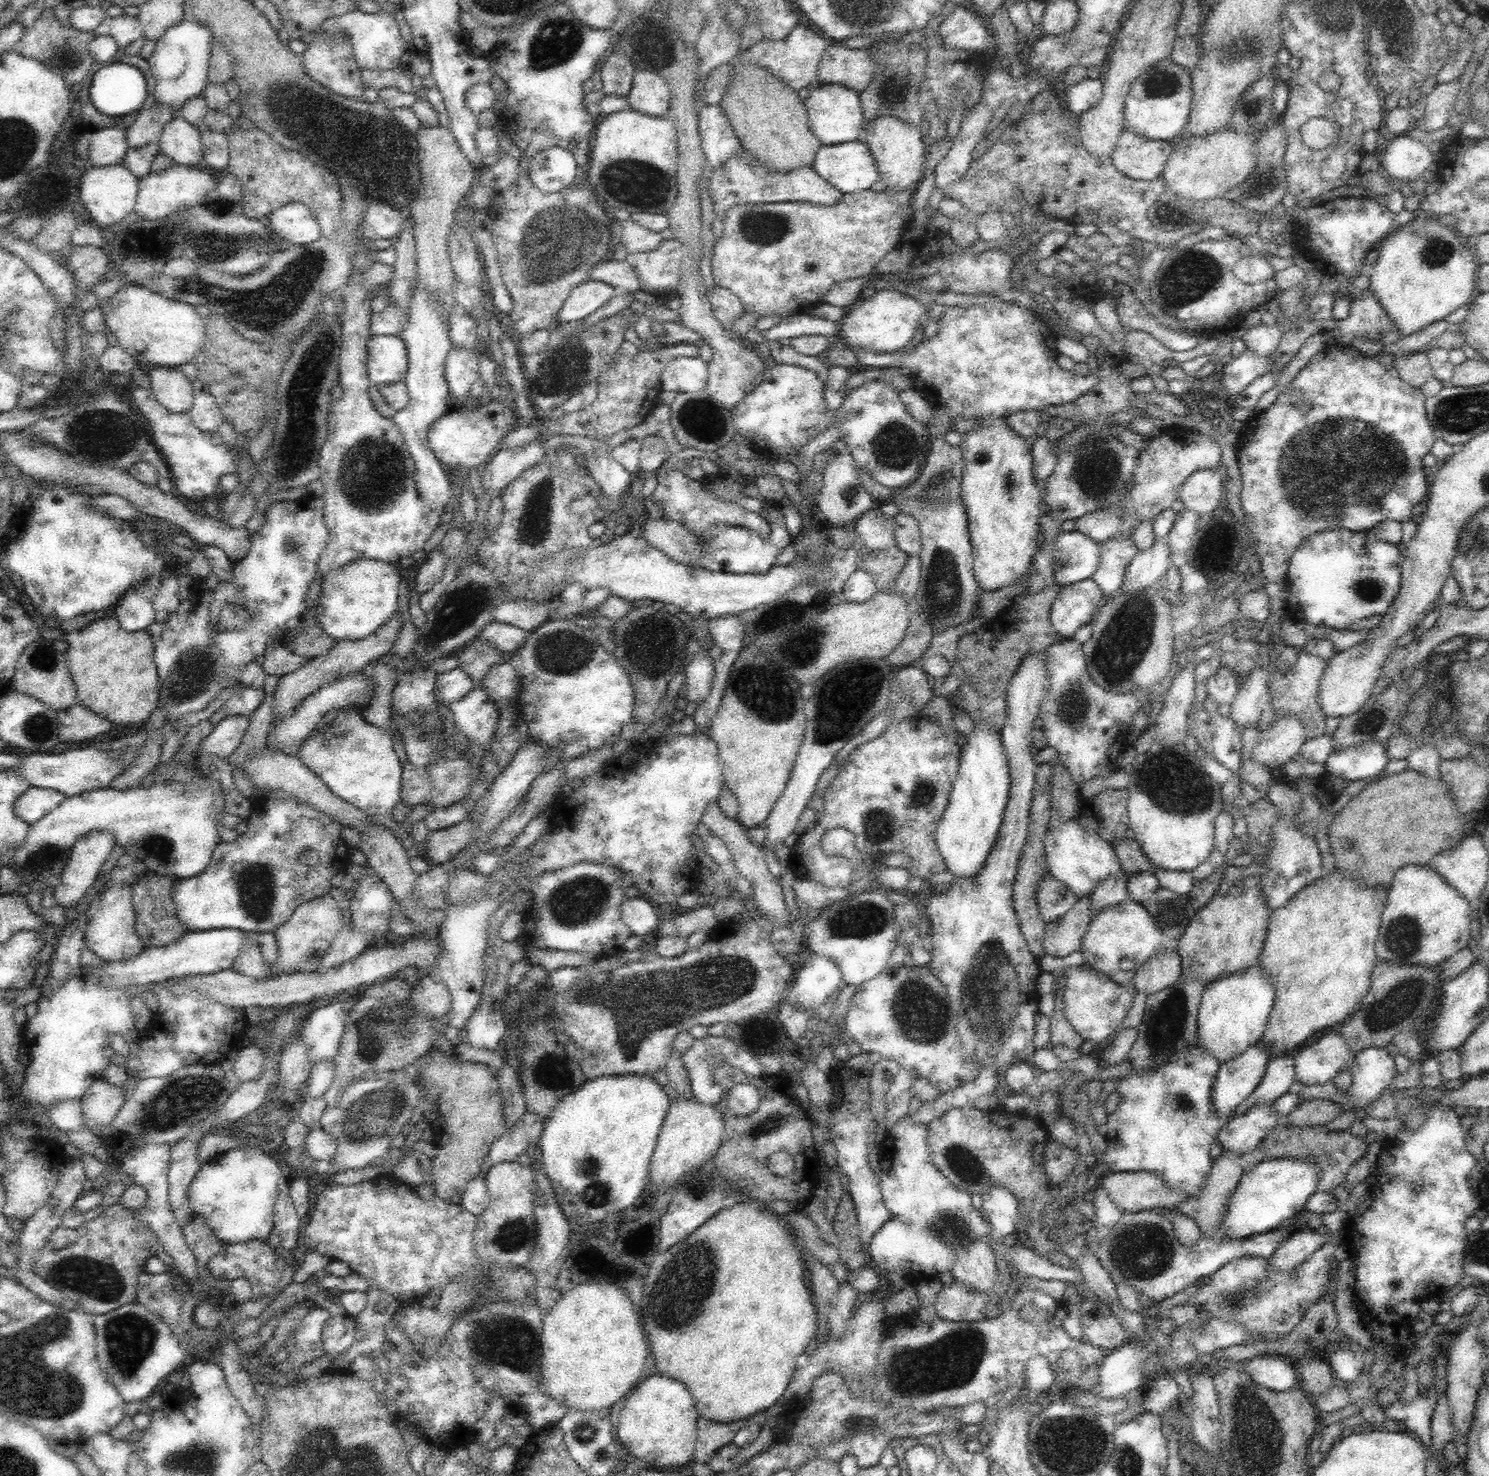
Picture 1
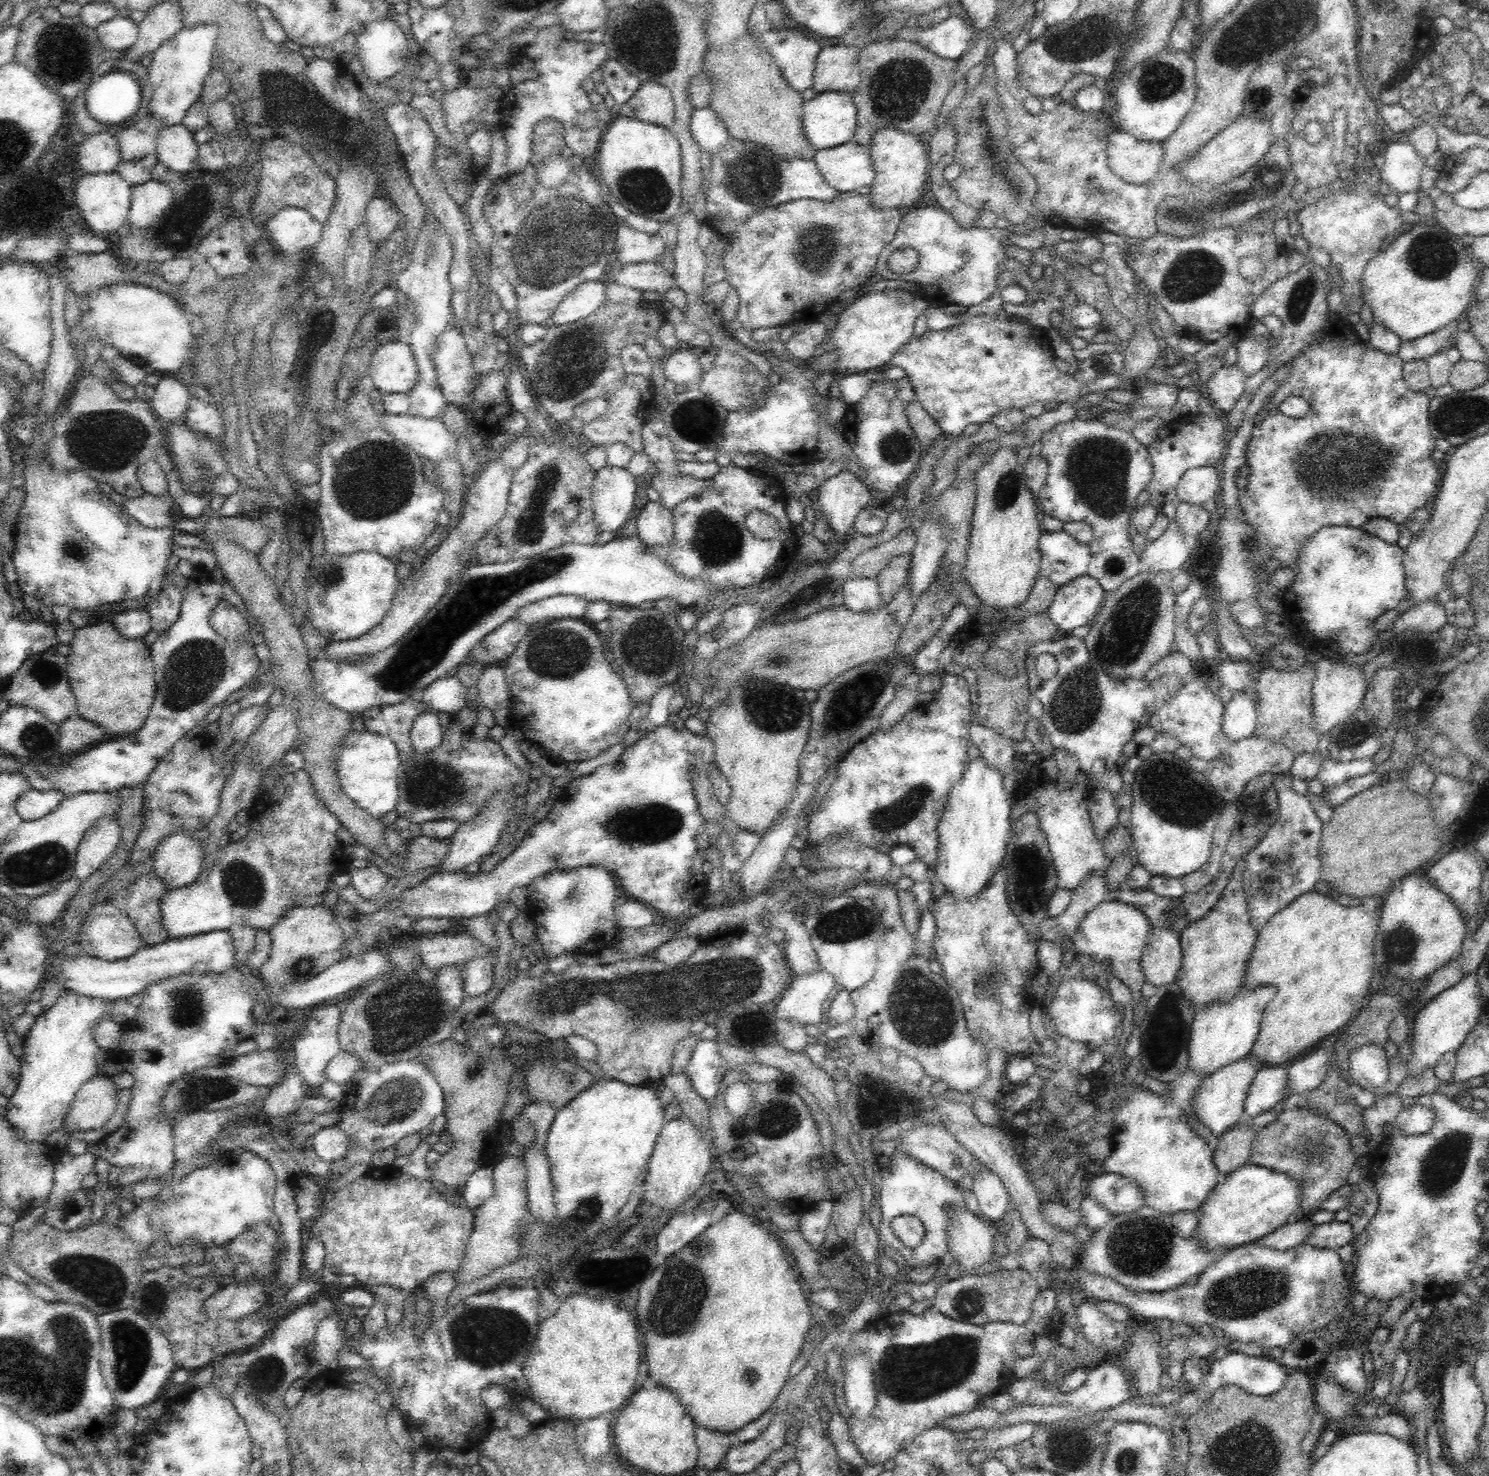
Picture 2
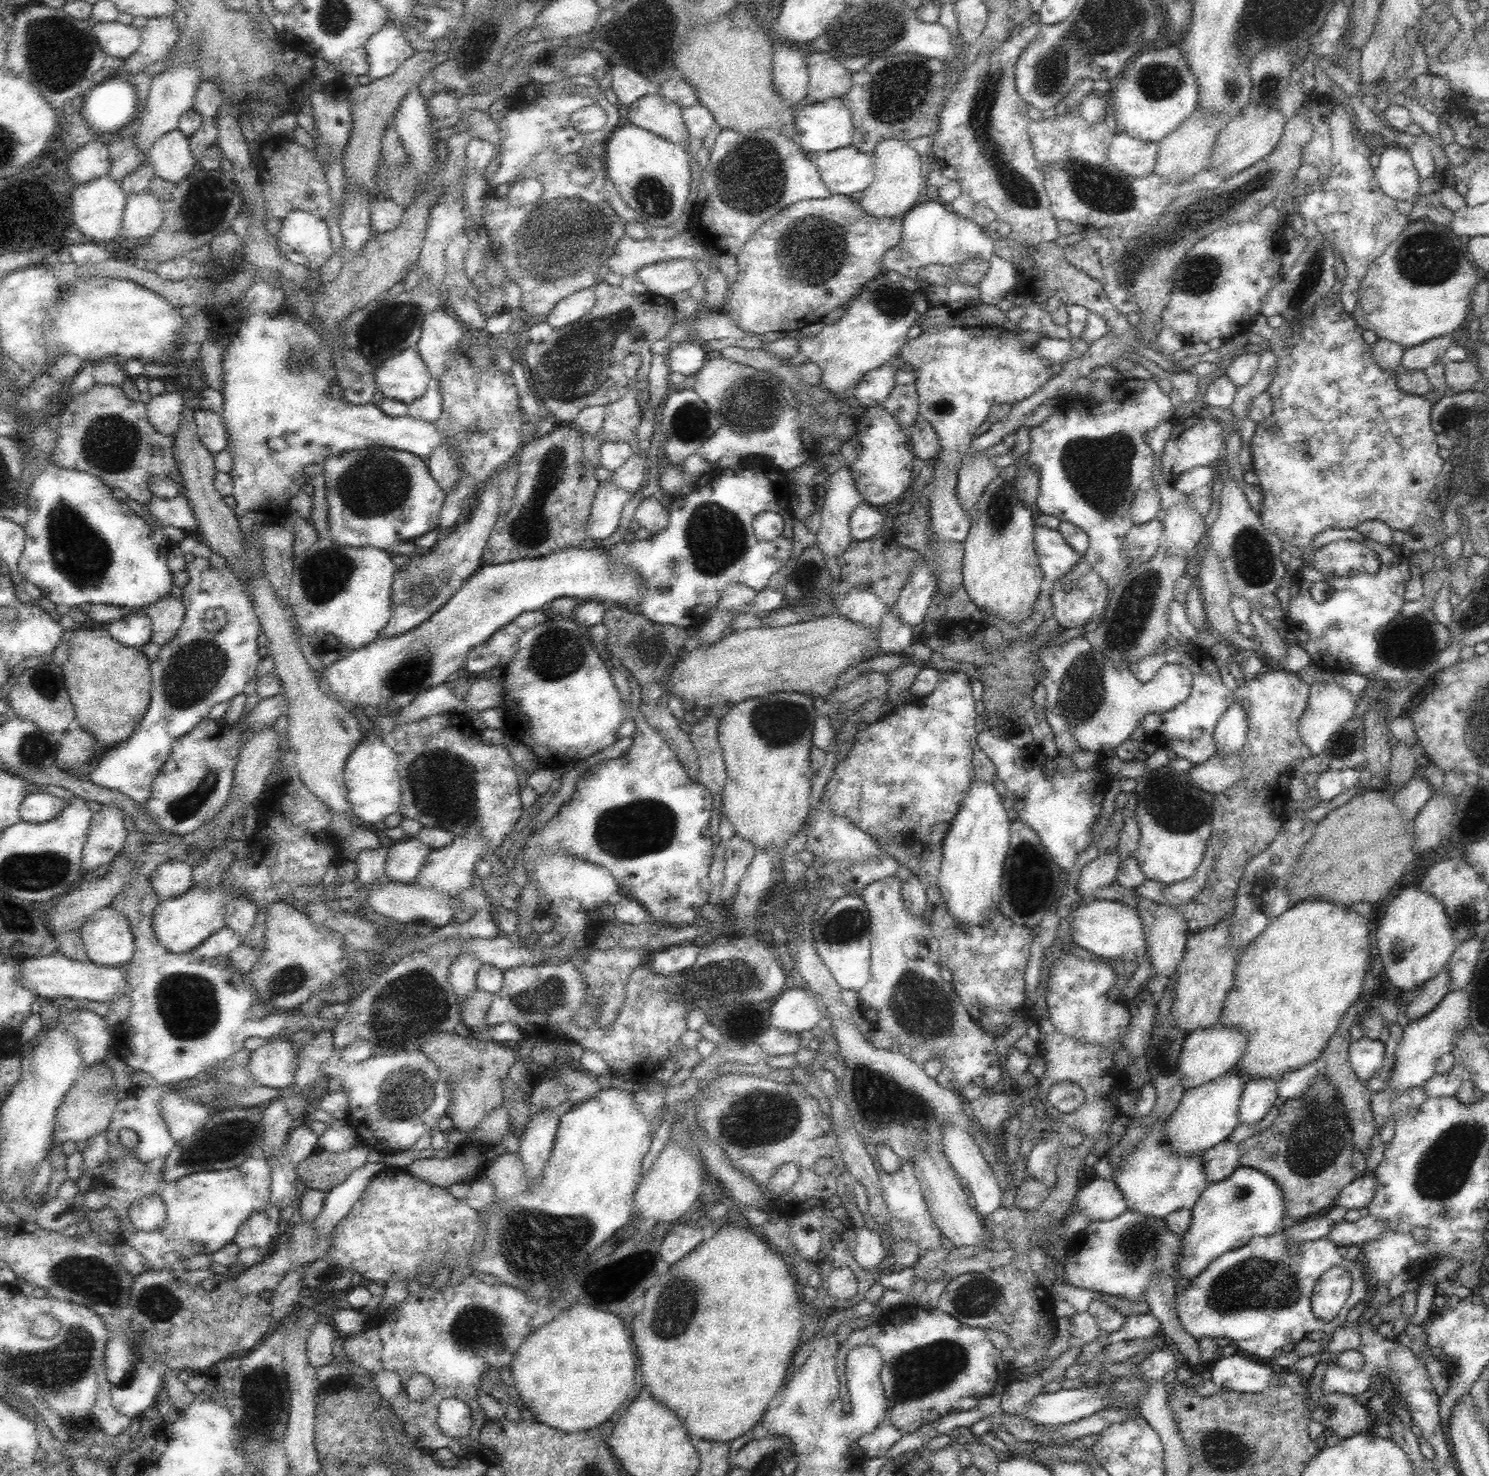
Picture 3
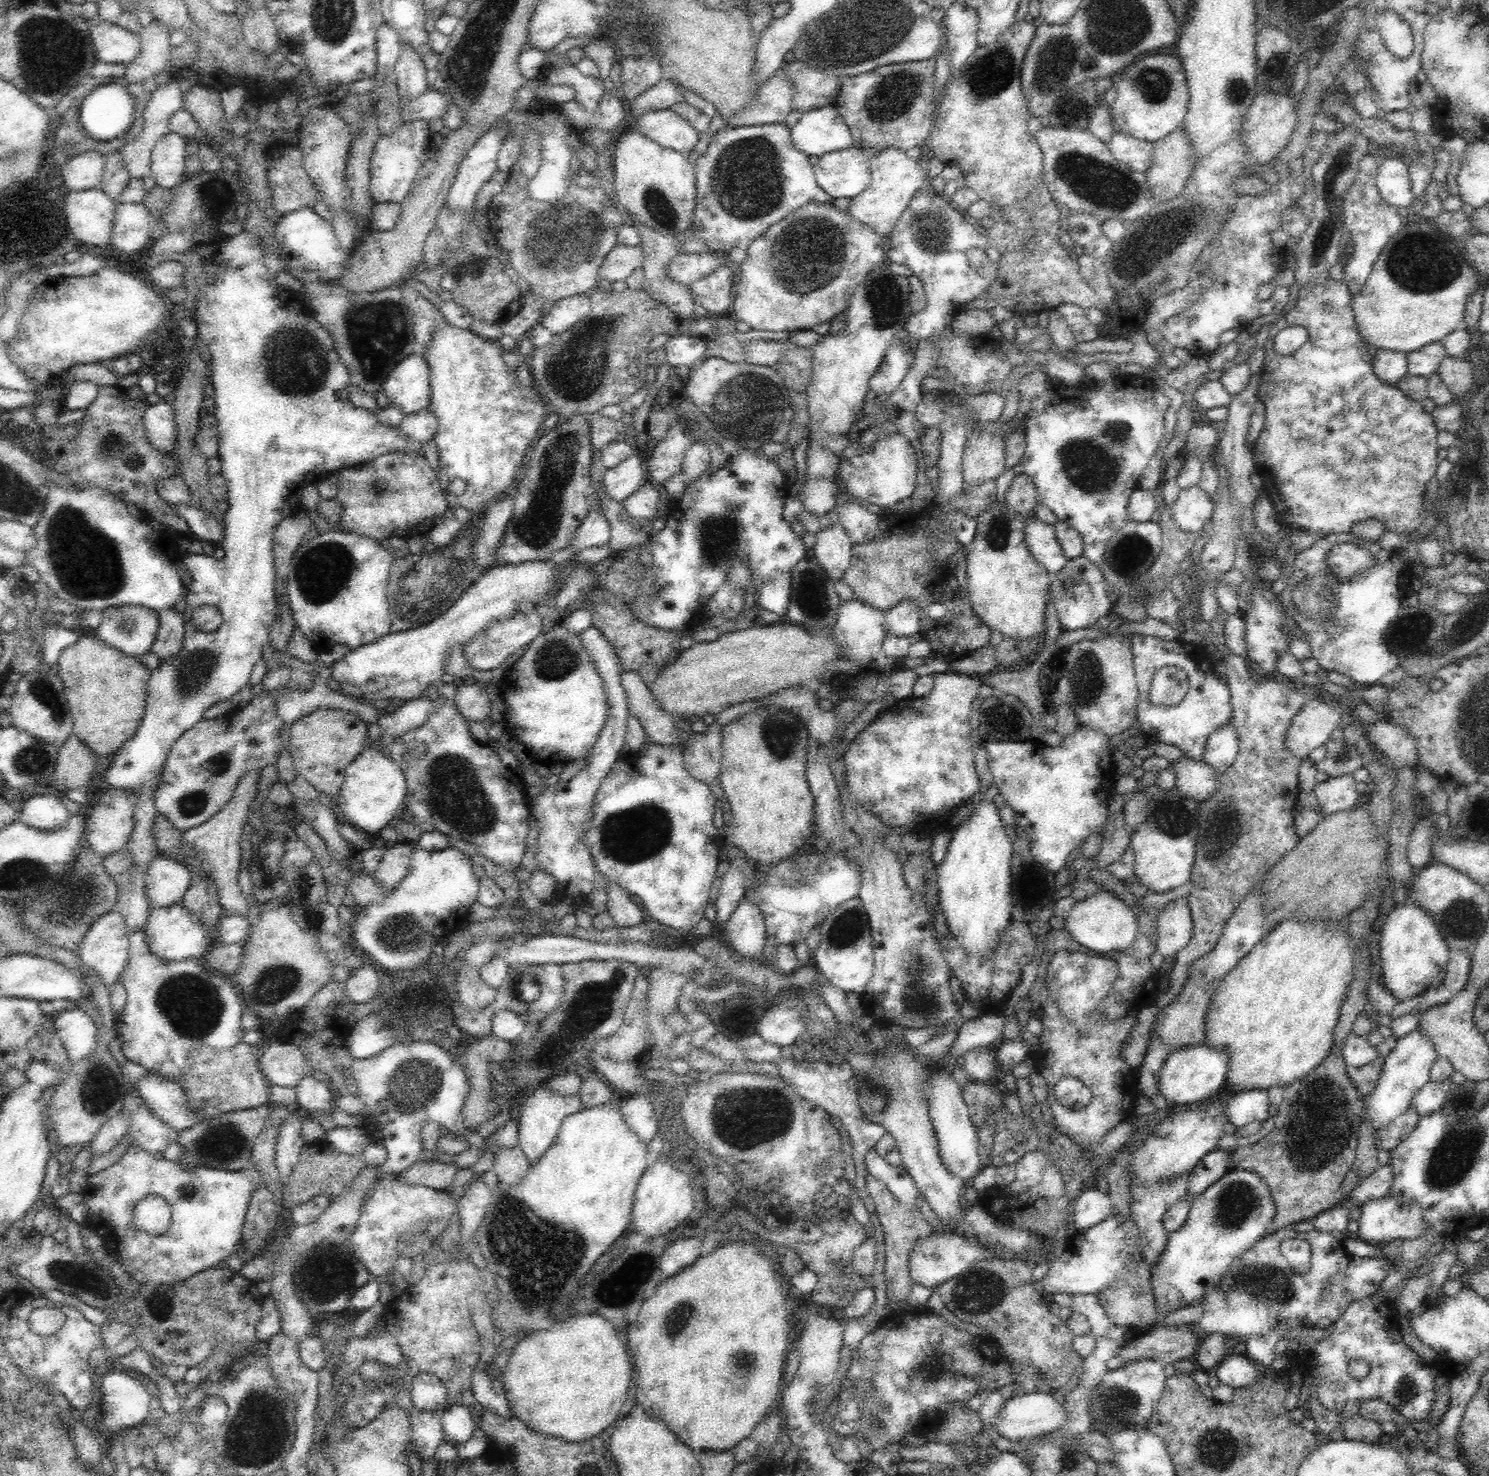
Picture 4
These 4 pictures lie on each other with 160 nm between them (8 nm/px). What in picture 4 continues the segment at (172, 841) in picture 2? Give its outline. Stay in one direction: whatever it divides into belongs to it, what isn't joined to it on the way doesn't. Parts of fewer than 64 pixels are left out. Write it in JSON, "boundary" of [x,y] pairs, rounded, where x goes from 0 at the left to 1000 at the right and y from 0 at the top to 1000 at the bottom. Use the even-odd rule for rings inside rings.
{"boundary":[[[106,577],[97,593],[97,605],[101,615],[110,615],[120,612],[129,598],[128,589],[124,584],[110,581]]]}

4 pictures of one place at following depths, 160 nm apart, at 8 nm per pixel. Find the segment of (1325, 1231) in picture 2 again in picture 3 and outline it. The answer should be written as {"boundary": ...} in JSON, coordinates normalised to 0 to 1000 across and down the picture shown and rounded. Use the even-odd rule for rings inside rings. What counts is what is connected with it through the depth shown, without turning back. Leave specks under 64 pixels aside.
{"boundary":[[[915,822],[915,825],[909,829],[903,827],[899,828],[896,833],[893,835],[893,840],[897,845],[914,844],[916,841],[924,840],[934,832],[934,829],[929,829],[928,826],[920,822]]]}

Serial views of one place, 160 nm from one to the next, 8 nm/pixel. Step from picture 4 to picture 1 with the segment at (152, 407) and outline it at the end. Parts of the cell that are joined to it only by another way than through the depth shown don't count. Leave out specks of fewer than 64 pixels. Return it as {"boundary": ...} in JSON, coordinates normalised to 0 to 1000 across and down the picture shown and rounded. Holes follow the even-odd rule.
{"boundary":[[[105,249],[101,252],[101,264],[113,278],[127,279],[130,273],[129,259],[121,251]]]}

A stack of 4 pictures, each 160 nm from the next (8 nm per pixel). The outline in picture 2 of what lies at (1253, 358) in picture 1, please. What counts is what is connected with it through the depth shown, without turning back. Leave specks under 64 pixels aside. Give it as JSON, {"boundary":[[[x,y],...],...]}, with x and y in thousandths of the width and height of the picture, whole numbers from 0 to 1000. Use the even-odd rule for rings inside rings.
{"boundary":[[[822,247],[811,259],[813,274],[818,280],[826,279],[835,264],[837,255],[829,247]]]}

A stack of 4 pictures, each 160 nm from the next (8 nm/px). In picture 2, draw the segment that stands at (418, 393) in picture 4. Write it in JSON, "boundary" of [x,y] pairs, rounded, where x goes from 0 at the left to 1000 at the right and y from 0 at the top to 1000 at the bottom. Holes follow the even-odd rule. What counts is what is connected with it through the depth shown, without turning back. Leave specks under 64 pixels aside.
{"boundary":[[[274,232],[256,233],[248,243],[247,255],[255,266],[273,267],[279,262],[282,253]]]}

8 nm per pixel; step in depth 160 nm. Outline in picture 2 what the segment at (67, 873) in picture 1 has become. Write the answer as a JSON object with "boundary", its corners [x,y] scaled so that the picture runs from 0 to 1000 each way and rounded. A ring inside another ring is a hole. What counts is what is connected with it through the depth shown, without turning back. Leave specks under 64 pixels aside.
{"boundary":[[[77,551],[69,553],[59,561],[50,583],[50,594],[52,598],[58,596],[77,578],[81,568],[81,561]]]}

